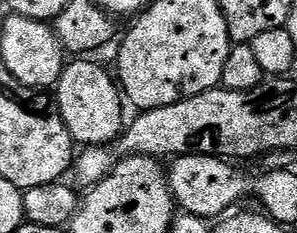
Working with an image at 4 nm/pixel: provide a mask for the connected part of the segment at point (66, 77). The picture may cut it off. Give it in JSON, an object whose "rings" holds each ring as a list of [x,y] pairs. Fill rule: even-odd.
{"rings":[[[75,59],[72,65],[71,62],[64,64],[63,74],[53,89],[53,100],[59,107],[65,127],[71,133],[72,142],[79,144],[80,141],[83,147],[110,142],[116,135],[122,134],[125,128],[125,98],[120,86],[112,74],[110,77],[97,62],[91,60],[95,59]]]}

